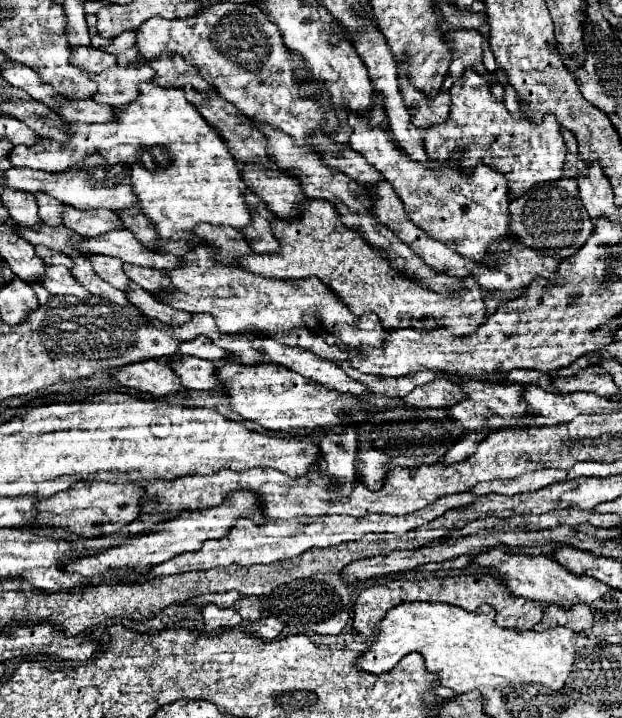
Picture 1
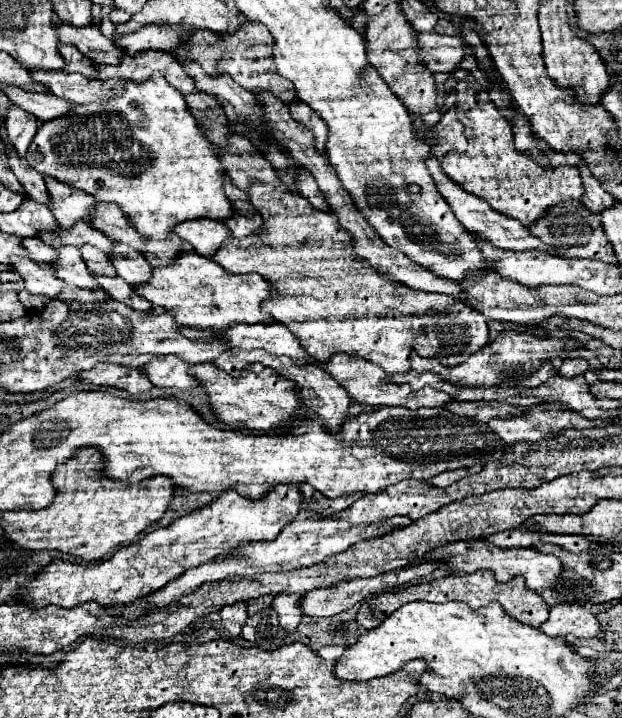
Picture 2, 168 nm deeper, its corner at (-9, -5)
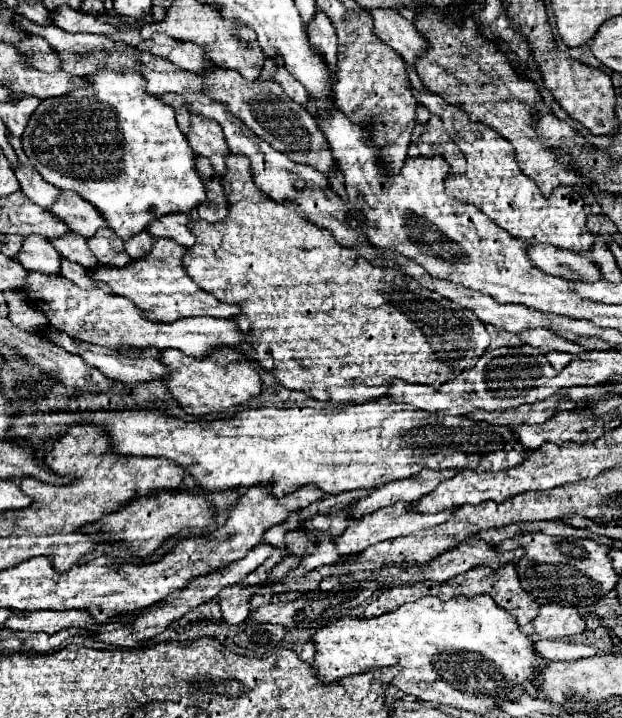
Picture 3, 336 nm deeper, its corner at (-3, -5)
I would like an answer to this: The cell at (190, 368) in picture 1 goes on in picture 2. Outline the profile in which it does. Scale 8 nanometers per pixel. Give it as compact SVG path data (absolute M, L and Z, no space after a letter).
M174 354L158 358L156 362L150 362L144 368L154 386L178 388L178 390L192 390L200 386L200 382L188 372L190 364Z

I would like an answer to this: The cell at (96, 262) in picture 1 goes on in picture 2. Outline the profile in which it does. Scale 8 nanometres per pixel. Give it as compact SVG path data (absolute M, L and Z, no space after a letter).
M84 246L80 252L82 252L84 262L86 262L88 268L92 270L92 274L116 278L116 270L114 270L112 262L108 260L108 254L104 254L102 250L96 250L96 248L92 248L92 246Z

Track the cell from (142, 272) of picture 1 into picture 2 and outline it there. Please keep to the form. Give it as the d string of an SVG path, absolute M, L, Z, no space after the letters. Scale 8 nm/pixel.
M120 244L116 248L116 254L110 254L110 258L118 276L124 278L130 286L140 286L152 276L152 266L148 264L148 260L126 244Z

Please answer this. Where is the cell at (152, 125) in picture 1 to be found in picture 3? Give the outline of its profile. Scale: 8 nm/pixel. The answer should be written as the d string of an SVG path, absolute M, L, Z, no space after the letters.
M102 68L102 70L94 70L92 74L86 76L86 80L90 82L88 88L76 88L64 96L58 98L46 98L42 100L42 104L34 110L34 114L30 116L30 122L26 126L26 134L22 134L22 148L24 154L28 156L30 164L42 174L42 178L46 182L50 182L52 186L56 186L58 190L74 190L76 194L80 194L84 200L88 200L108 222L108 228L116 232L118 238L128 240L134 234L142 232L154 218L166 216L166 214L188 214L194 212L194 208L202 202L204 196L204 186L202 186L202 178L196 172L194 166L194 150L190 150L190 144L186 140L186 136L178 130L176 126L176 118L174 118L174 108L166 106L158 96L154 94L146 94L144 92L144 78L142 74L128 70L128 68L120 68L120 70L110 70L110 68Z

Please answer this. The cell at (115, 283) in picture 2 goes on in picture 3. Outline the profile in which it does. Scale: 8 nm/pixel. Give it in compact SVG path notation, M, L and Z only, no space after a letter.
M62 258L62 262L60 262L60 276L68 278L70 282L74 282L76 286L82 286L82 288L98 286L96 282L92 282L92 278L88 278L86 268L82 268L82 266L74 264L74 262L68 262L66 258Z

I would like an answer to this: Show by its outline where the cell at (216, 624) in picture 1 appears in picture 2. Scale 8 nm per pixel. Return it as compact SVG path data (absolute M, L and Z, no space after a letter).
M236 602L236 604L232 604L232 606L224 606L224 608L220 610L220 616L222 616L222 626L226 628L226 632L228 632L232 638L236 638L236 636L240 636L242 626L244 626L244 622L246 622L246 618L248 618L248 614L246 614L246 604L244 604L244 602Z

